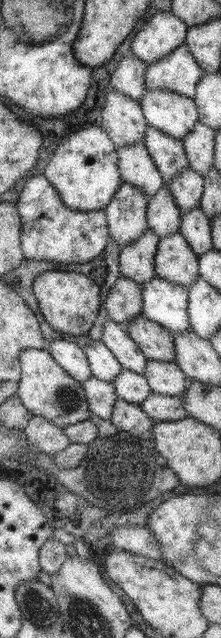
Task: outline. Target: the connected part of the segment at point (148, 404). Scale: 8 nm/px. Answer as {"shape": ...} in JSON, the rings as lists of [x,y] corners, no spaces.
{"shape":[[[152,393],[141,402],[141,409],[154,421],[177,421],[188,416],[184,398]]]}

